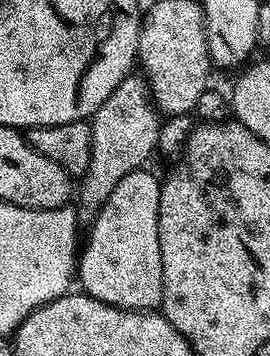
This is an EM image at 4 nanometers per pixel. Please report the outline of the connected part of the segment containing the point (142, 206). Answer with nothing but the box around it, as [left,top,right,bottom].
[77,168,163,311]

